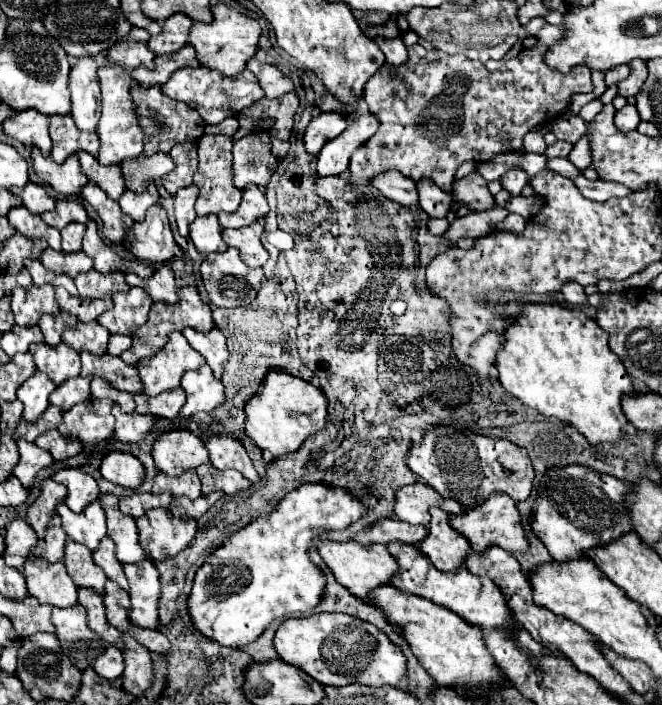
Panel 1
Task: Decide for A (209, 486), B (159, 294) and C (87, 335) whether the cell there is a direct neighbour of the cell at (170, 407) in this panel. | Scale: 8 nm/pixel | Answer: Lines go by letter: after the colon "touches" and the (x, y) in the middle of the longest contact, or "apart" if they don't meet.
A: apart
B: apart
C: apart

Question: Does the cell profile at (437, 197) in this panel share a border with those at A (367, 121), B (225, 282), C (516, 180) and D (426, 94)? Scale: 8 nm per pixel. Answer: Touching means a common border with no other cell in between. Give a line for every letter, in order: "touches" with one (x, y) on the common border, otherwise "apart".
A: apart
B: apart
C: apart
D: touches (435, 184)

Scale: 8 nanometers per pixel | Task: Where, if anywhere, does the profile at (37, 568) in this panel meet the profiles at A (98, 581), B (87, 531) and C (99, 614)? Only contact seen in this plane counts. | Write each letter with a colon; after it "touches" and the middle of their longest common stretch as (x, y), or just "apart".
A: touches (69, 575)
B: apart
C: touches (77, 594)

